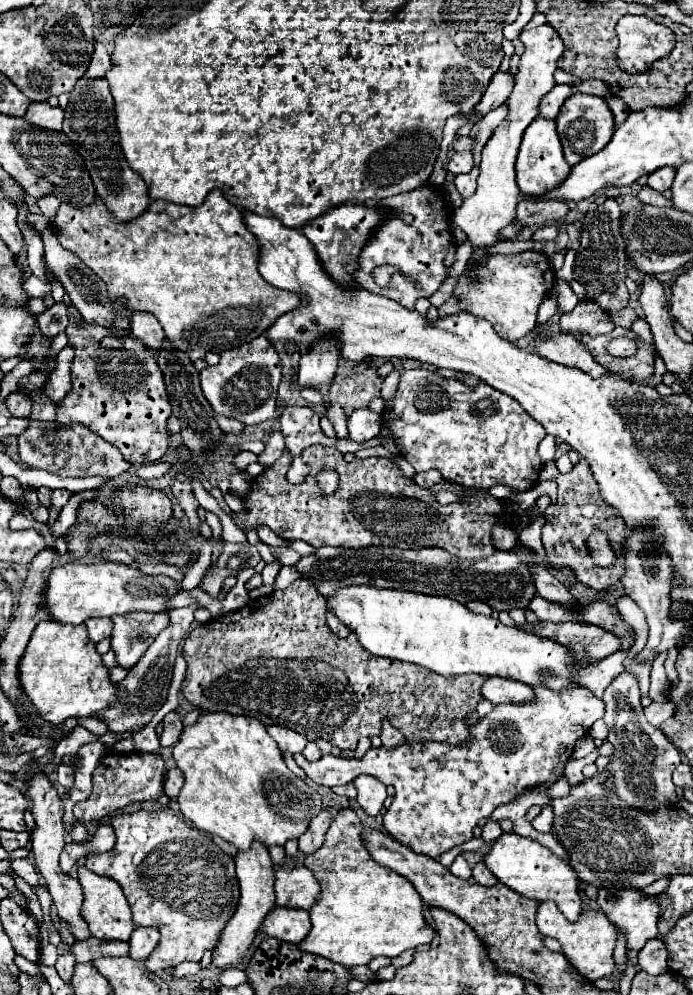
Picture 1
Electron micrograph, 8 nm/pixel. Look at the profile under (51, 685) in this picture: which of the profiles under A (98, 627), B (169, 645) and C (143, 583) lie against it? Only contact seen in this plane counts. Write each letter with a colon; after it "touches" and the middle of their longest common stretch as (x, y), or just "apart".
A: touches (87, 634)
B: touches (110, 703)
C: touches (65, 623)

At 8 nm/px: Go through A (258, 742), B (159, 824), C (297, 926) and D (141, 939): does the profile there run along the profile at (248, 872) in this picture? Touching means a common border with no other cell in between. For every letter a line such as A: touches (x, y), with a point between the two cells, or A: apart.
A: touches (251, 844)
B: touches (237, 902)
C: touches (263, 919)
D: apart

